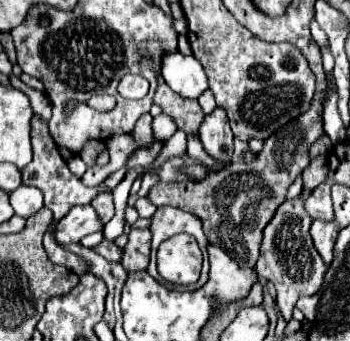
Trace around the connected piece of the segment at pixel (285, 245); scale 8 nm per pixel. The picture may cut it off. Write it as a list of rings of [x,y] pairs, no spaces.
[[[301,199],[285,201],[277,215],[271,219],[269,227],[265,227],[265,235],[261,241],[261,255],[257,261],[257,273],[269,279],[277,289],[277,305],[285,317],[285,321],[291,319],[291,311],[299,297],[315,295],[315,291],[321,287],[323,277],[327,273],[327,265],[319,257],[317,249],[313,247],[311,235],[309,235],[311,219],[303,209]]]

